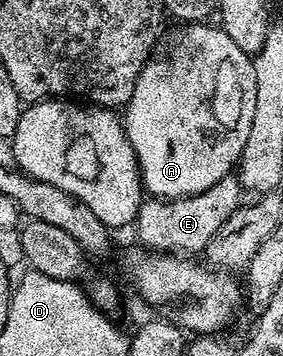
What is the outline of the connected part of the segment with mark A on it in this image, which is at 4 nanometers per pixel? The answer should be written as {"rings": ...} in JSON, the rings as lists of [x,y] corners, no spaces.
{"rings":[[[189,22],[173,36],[169,49],[160,56],[154,55],[139,74],[139,82],[135,82],[135,94],[131,94],[129,103],[123,109],[125,133],[137,155],[137,164],[141,167],[141,182],[144,191],[150,197],[163,200],[178,200],[184,196],[198,196],[203,190],[215,186],[224,176],[230,175],[238,167],[243,146],[247,146],[247,138],[251,134],[251,118],[255,118],[255,70],[250,53],[239,50],[231,38],[219,26],[212,28],[209,22]]]}

